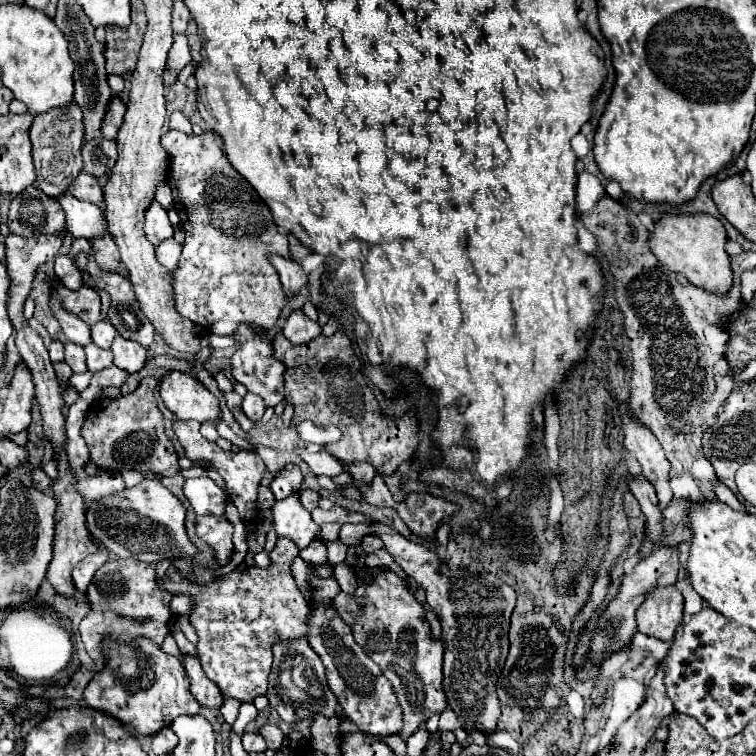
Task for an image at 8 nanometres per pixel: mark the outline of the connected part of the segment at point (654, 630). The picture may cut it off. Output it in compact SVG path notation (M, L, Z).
M676 586L656 588L636 610L638 632L670 642L684 618L684 596Z

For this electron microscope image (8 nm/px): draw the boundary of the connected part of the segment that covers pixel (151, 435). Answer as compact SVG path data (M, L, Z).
M148 376L140 382L140 386L128 394L114 400L98 398L86 416L86 422L82 426L82 436L90 448L90 458L100 466L114 470L120 464L130 470L146 472L152 470L160 476L174 476L178 466L178 454L172 444L172 440L166 436L162 412L156 406L154 388L158 380Z

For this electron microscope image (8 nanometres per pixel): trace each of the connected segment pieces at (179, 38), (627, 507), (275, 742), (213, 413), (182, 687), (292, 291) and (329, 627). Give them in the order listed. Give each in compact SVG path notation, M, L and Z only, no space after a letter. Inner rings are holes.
M174 34L174 44L168 52L168 64L164 70L164 84L174 84L178 72L190 62L190 50L184 34Z
M626 492L626 494L624 494L624 502L622 502L622 508L624 508L624 512L626 512L626 516L628 516L628 518L640 516L640 506L638 506L636 498L634 498L630 492Z
M264 724L264 726L258 730L258 734L260 734L260 736L264 736L266 746L268 746L270 750L280 750L282 740L284 740L284 734L282 734L282 730L280 730L278 726Z
M168 372L162 376L160 396L166 404L166 408L176 414L178 420L188 422L196 420L200 424L210 422L218 424L222 418L220 404L214 394L210 394L204 384L190 374L184 372Z
M138 640L134 648L122 648L122 652L108 646L104 656L108 660L106 668L102 674L94 676L84 690L84 702L90 708L120 718L126 726L144 736L154 736L156 732L168 728L182 714L196 716L200 712L200 704L190 692L190 680L184 666L174 656L162 652L158 644Z
M270 256L270 262L280 274L282 292L286 296L286 302L296 298L306 286L308 286L308 274L302 270L302 266L294 260L282 260L282 256Z
M310 586L312 598L308 600L308 634L306 640L314 648L314 652L322 658L326 666L326 678L328 686L338 698L338 704L344 710L344 716L358 726L360 732L376 736L376 738L386 738L392 734L398 734L404 726L402 722L402 708L398 704L398 698L394 696L390 680L382 674L378 664L366 656L366 652L360 648L360 644L354 640L352 628L342 620L338 610L330 602L320 602L314 598L314 586Z

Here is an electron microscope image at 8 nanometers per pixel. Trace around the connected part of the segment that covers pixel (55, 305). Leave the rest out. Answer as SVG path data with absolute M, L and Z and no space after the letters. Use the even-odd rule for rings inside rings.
M52 290L50 296L48 296L48 306L50 306L50 312L52 316L60 322L60 328L64 332L64 336L74 342L74 344L80 344L80 346L86 346L90 344L90 326L84 324L76 314L70 314L64 306L62 306L62 300L60 296Z

